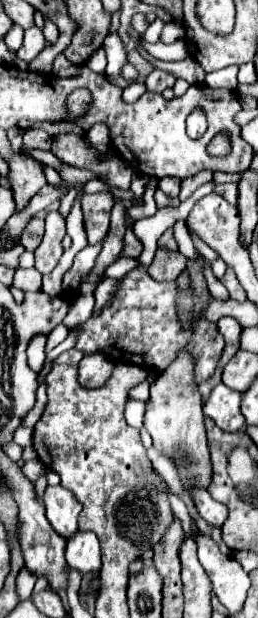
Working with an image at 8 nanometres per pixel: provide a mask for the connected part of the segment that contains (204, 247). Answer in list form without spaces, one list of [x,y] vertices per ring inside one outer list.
[[[189,229],[189,235],[191,235],[191,239],[193,240],[194,246],[196,247],[198,252],[209,262],[213,262],[219,255],[215,253],[207,244],[205,244],[199,238],[199,235],[195,235],[195,233],[191,233],[191,229]]]

